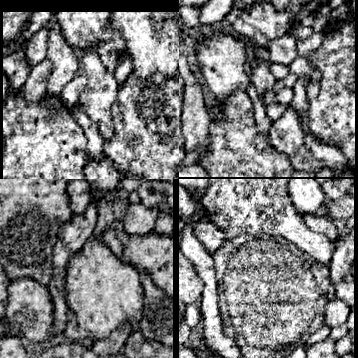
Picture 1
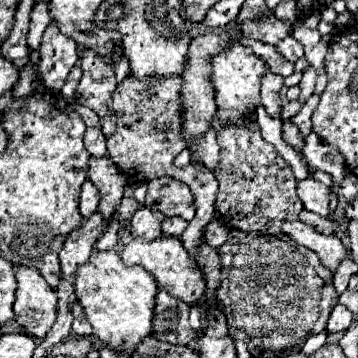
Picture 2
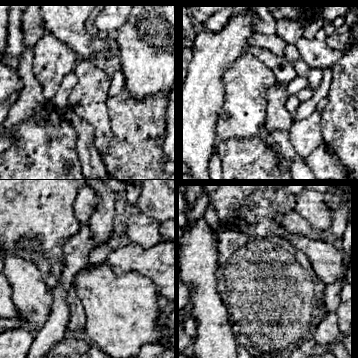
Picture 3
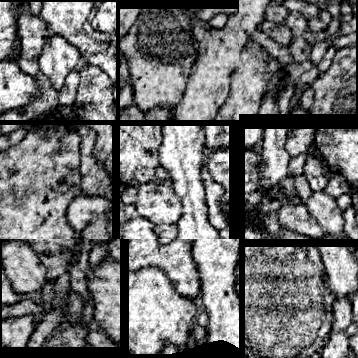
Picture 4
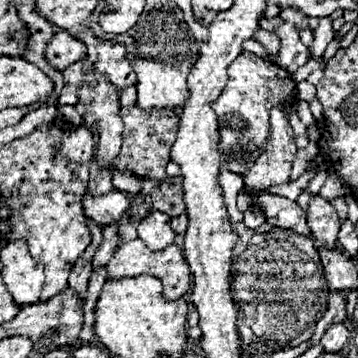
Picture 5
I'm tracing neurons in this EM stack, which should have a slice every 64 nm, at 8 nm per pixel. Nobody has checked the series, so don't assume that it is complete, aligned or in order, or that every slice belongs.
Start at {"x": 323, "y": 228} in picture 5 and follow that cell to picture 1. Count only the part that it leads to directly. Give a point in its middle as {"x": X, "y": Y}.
{"x": 307, "y": 196}

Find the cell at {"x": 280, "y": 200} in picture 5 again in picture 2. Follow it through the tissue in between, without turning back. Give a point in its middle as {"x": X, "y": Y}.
{"x": 324, "y": 226}

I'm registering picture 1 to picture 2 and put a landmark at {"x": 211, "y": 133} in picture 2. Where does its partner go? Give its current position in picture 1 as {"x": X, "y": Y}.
{"x": 207, "y": 131}

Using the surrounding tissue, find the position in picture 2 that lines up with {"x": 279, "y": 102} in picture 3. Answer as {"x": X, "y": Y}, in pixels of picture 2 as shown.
{"x": 276, "y": 94}

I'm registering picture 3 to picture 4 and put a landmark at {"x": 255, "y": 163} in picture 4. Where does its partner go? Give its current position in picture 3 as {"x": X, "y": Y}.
{"x": 257, "y": 160}

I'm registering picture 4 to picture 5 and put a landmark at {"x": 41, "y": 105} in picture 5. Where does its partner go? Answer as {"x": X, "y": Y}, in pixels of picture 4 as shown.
{"x": 39, "y": 111}

